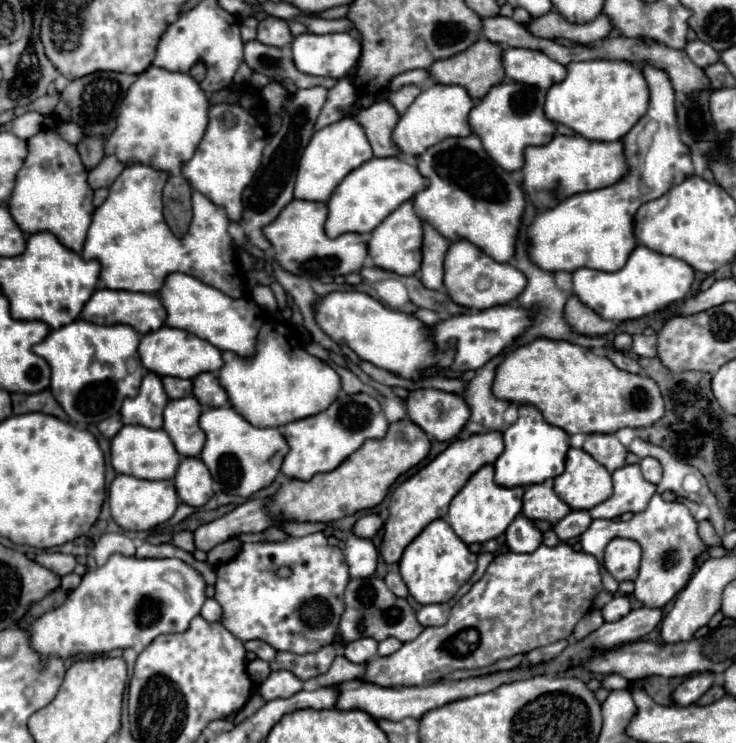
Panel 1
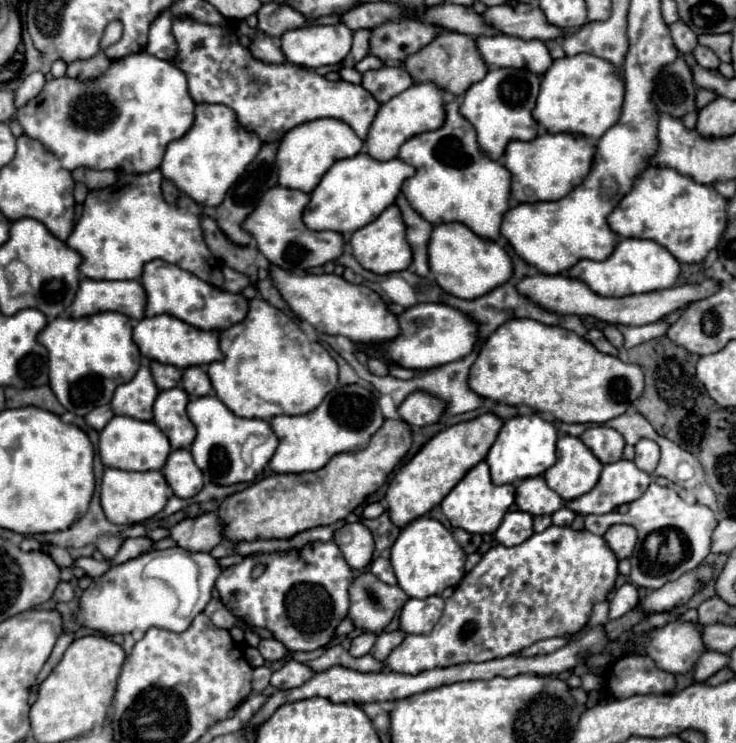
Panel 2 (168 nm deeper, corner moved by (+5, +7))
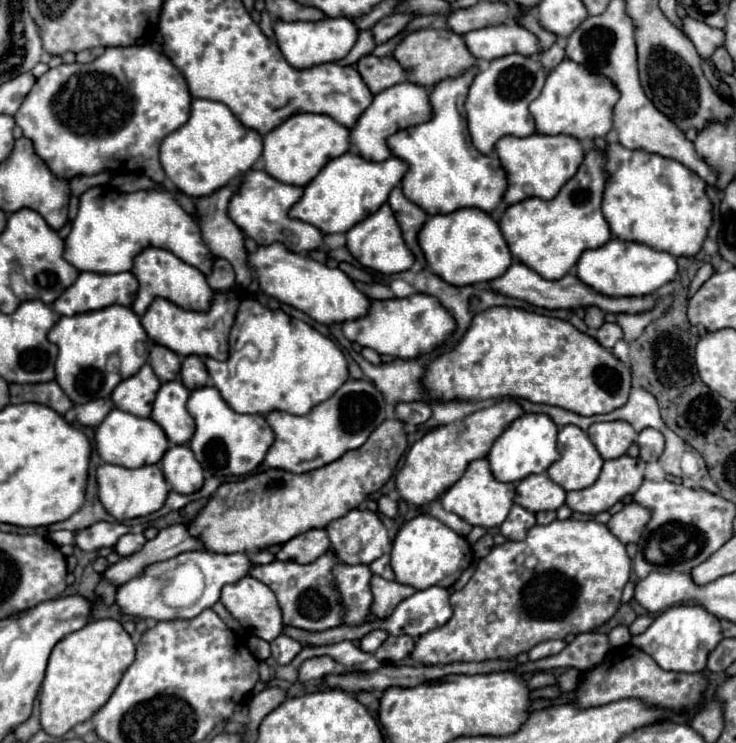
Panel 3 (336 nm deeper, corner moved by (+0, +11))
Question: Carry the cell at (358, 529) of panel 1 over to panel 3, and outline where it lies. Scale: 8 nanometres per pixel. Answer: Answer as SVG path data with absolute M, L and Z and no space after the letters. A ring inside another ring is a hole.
M383 495L379 501L377 501L377 505L379 505L379 511L385 515L385 517L395 517L397 515L397 501L391 501L387 495Z

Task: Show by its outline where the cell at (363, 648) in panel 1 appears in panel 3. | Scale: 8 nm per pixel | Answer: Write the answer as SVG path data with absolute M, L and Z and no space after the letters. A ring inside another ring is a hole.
M381 629L371 631L371 633L367 633L367 635L361 639L359 647L361 647L363 651L367 651L367 653L375 653L375 649L385 641L385 637L387 637L387 631L381 631Z

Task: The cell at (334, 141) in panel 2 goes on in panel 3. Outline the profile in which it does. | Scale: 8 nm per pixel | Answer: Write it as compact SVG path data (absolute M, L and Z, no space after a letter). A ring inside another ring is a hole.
M299 113L297 117L289 117L285 125L273 129L273 133L267 133L263 137L263 143L265 143L263 149L265 171L277 181L305 187L333 157L351 151L351 131L345 125L333 121L331 117Z

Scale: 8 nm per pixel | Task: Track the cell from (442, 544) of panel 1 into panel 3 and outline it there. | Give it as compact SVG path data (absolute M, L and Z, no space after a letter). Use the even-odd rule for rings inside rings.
M427 513L407 521L399 529L391 551L391 565L397 581L403 585L411 585L417 591L429 589L433 585L451 587L459 579L461 571L469 567L471 559L473 559L473 551L467 539L457 535L445 523L441 523L439 519Z

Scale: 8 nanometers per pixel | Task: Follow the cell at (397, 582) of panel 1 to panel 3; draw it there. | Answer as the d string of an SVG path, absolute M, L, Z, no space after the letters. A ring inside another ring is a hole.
M385 553L385 555L381 555L379 559L375 559L369 567L371 567L371 571L373 571L375 575L379 575L379 577L383 577L383 579L395 579L395 573L393 573L389 561L391 561L391 559L389 559L389 555Z

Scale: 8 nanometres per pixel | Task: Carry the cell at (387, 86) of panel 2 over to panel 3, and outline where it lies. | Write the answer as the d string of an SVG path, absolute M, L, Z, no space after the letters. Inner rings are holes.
M373 55L361 57L357 61L357 71L361 73L363 81L367 83L369 91L373 95L377 95L397 83L407 81L405 69L401 65L397 65L397 61L391 55L387 55L387 57L373 57Z

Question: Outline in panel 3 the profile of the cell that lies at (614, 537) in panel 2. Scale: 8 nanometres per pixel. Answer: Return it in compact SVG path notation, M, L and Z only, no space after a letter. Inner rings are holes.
M635 501L625 505L623 511L615 513L611 517L611 521L607 523L609 531L621 541L621 543L637 543L641 537L641 531L645 529L649 521L649 511L641 509L641 505L637 505Z

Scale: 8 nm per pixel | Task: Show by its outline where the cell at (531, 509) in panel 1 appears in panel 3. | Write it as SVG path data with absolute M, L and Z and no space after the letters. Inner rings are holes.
M547 473L529 475L517 483L515 503L537 513L537 511L555 511L565 503L565 489L549 479Z

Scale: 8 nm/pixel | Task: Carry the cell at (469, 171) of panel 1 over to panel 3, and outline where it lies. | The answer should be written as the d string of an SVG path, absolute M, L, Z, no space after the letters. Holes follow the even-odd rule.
M473 67L465 71L461 77L453 77L453 79L445 79L437 83L431 91L433 119L427 123L397 131L387 141L393 155L401 157L409 165L409 171L405 173L401 181L405 197L409 197L409 201L425 209L425 213L429 215L453 213L465 207L475 207L485 213L493 213L503 201L503 195L509 187L507 175L499 163L499 157L497 155L487 157L479 153L473 147L471 135L467 129L463 103L477 71L479 67Z

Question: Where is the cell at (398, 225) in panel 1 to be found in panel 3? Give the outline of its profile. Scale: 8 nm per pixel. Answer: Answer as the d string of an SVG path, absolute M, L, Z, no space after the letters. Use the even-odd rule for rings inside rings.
M387 203L377 213L373 213L373 217L359 221L353 229L347 231L347 247L349 247L351 255L359 263L363 263L363 267L369 267L369 269L385 273L385 275L407 271L407 269L411 269L411 265L415 261L413 253L409 251L409 247L405 245L405 241L401 237L401 227L397 225L397 219Z

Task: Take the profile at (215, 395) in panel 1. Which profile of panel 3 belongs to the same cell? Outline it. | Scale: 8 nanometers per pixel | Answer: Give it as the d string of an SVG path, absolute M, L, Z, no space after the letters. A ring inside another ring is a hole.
M193 355L193 357L185 357L183 365L181 365L181 381L189 391L201 389L207 385L209 381L209 373L205 369L205 363L201 357Z

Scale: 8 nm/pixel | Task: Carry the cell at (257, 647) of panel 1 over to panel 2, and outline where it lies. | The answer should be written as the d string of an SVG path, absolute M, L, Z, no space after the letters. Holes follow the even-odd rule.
M262 639L260 641L260 653L262 653L262 657L266 659L266 661L280 661L282 657L286 657L286 653L288 653L288 649L280 643L280 641L276 641L276 639Z

